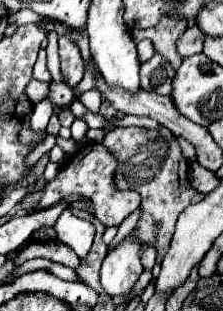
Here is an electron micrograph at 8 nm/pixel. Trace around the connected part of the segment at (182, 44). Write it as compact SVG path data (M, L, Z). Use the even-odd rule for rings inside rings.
M191 26L185 30L185 34L177 40L177 52L181 54L181 58L193 56L197 52L203 50L203 32L197 26Z

